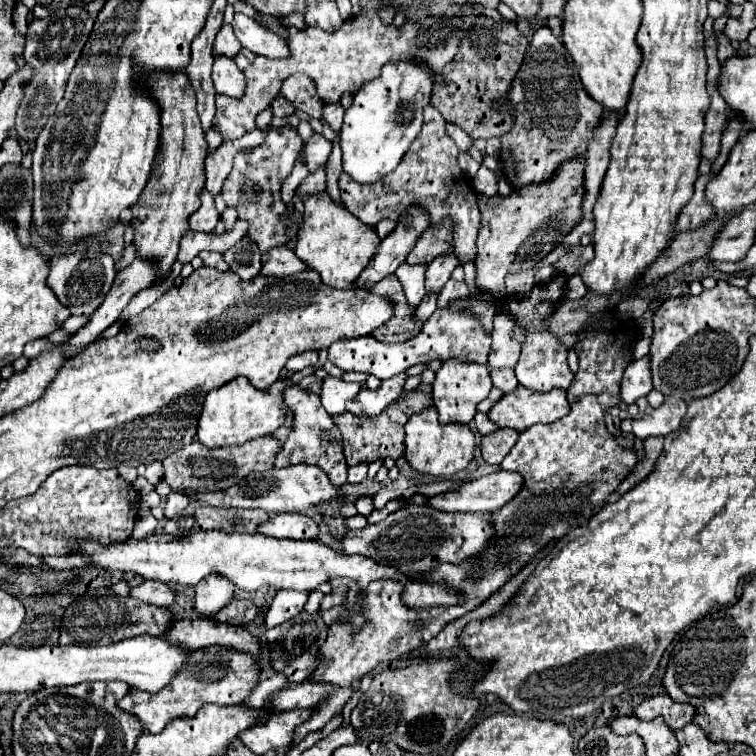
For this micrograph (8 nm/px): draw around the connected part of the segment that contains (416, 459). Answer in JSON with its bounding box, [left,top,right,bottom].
[404,408,474,478]

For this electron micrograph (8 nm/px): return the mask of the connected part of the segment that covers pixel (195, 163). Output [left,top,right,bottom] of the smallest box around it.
[132,72,206,276]

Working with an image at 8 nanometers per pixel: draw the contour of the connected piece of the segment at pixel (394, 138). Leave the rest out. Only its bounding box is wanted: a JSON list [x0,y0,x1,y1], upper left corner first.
[340,62,432,184]

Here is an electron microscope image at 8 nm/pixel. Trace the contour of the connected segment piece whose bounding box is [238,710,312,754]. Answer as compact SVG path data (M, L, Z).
M288 710L288 712L272 712L266 722L252 726L238 734L238 740L250 748L254 754L264 754L270 750L278 750L280 754L288 752L294 736L294 728L310 718L312 710Z

